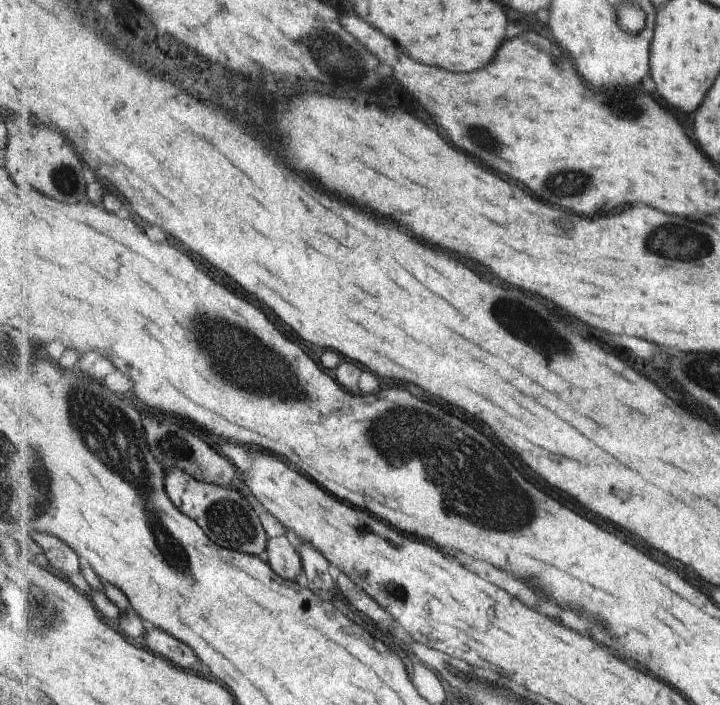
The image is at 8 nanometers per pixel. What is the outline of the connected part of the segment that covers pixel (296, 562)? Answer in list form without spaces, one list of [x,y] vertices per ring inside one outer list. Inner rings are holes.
[[[277,536],[271,538],[269,548],[267,548],[267,556],[271,566],[275,566],[275,572],[283,578],[296,581],[299,572],[304,570],[303,561],[299,552],[293,548],[293,544],[289,542],[287,536]]]

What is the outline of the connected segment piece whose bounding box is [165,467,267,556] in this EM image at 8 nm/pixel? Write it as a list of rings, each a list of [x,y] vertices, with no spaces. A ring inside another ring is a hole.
[[[173,467],[166,473],[166,491],[179,510],[185,514],[191,514],[207,534],[211,534],[211,540],[219,546],[227,546],[239,552],[255,554],[259,556],[267,548],[267,532],[259,520],[259,514],[255,508],[247,502],[247,498],[231,488],[225,488],[213,483],[206,483],[195,478],[182,468]]]

